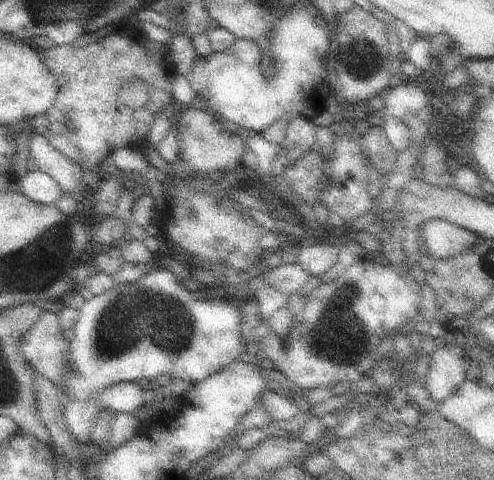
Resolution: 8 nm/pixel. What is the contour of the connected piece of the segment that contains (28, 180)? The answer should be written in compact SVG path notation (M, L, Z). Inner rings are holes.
M31 168L27 170L27 174L23 178L17 180L15 184L25 196L29 196L31 200L35 202L41 202L41 204L55 204L61 196L63 196L63 190L61 186L45 172L37 170L37 168Z

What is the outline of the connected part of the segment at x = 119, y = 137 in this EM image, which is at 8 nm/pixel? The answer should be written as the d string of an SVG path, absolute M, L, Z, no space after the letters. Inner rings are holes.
M119 30L85 48L51 46L37 50L45 68L55 76L59 92L55 104L47 110L49 132L47 142L63 156L85 170L99 174L103 158L117 148L145 148L147 134L159 112L173 100L173 82L179 72L173 64L171 46L149 40L147 36L121 36ZM129 78L143 78L151 84L151 104L145 110L133 112L119 100L121 84Z

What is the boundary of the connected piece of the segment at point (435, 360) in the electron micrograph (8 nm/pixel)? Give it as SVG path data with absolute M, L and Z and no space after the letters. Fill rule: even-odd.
M441 346L433 352L431 362L425 364L423 388L437 404L445 402L463 382L471 380L467 374L467 360L463 358L461 348Z

